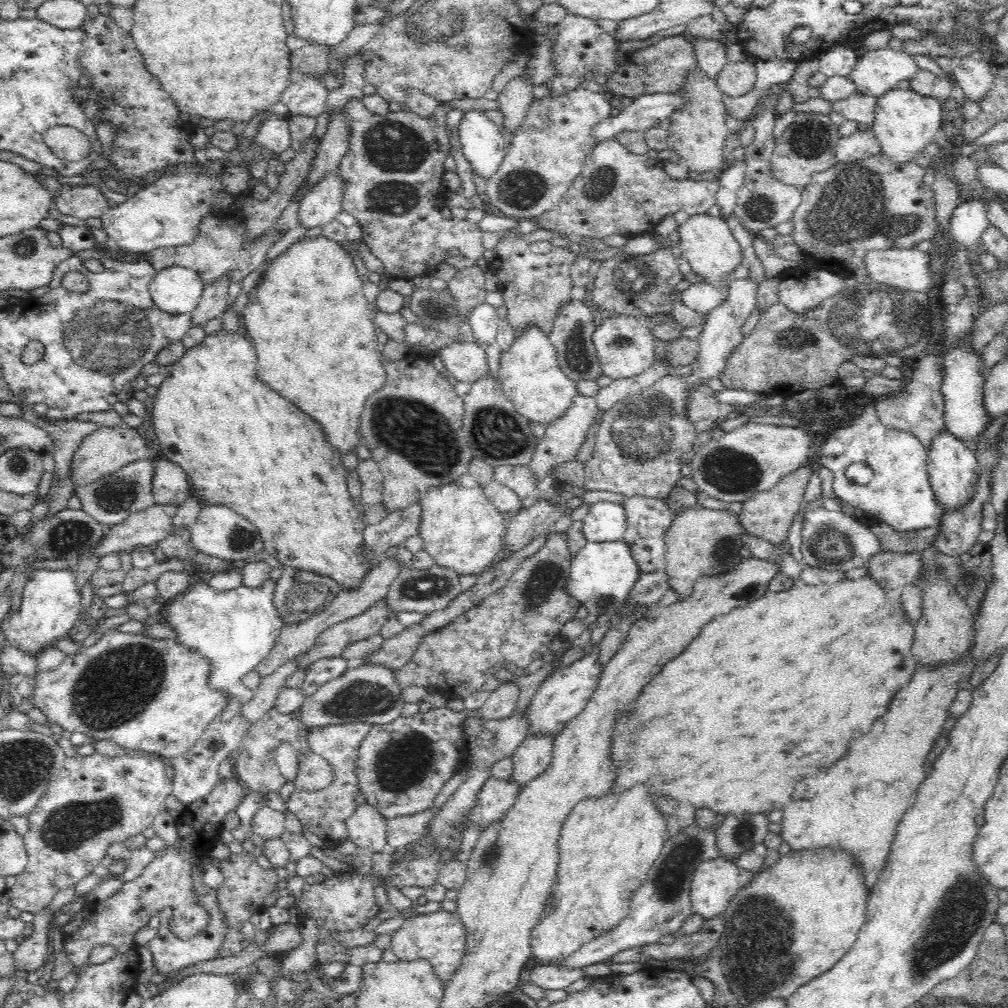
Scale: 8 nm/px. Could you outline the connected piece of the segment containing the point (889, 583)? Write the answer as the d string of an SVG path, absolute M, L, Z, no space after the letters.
M884 552L871 556L864 570L876 576L887 588L912 585L918 581L923 568L921 552Z

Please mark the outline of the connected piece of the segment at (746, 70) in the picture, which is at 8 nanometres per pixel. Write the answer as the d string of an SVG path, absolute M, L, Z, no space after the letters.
M754 61L730 63L718 72L717 87L726 96L744 96L754 88L757 81L757 68Z

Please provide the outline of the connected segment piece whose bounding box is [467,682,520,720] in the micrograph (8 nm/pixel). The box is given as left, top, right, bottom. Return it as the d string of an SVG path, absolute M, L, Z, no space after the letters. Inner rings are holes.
M514 682L501 683L496 691L490 694L490 700L482 706L479 710L467 712L469 717L478 719L504 719L516 712L516 703L520 696L520 688Z

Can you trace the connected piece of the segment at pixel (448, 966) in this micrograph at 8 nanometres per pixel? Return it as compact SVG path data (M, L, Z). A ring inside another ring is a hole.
M444 909L406 919L403 925L392 933L391 938L392 951L398 957L398 961L412 962L418 959L428 961L444 988L451 982L456 969L462 964L466 946L467 932L460 915Z

